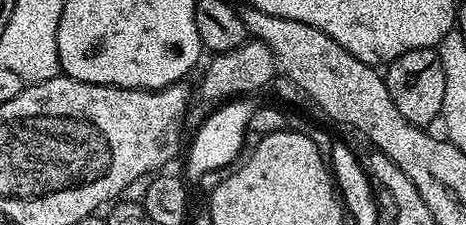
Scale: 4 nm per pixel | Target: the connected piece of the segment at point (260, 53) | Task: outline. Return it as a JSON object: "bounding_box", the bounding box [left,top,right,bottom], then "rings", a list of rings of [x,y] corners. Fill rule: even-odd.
{"bounding_box":[186,41,277,129],"rings":[[[258,41],[242,43],[232,51],[220,51],[210,56],[211,64],[202,68],[203,76],[199,79],[199,88],[193,91],[187,109],[186,126],[191,129],[199,127],[204,119],[224,101],[232,97],[247,97],[259,91],[274,75],[277,75],[275,55],[268,47]]]}

